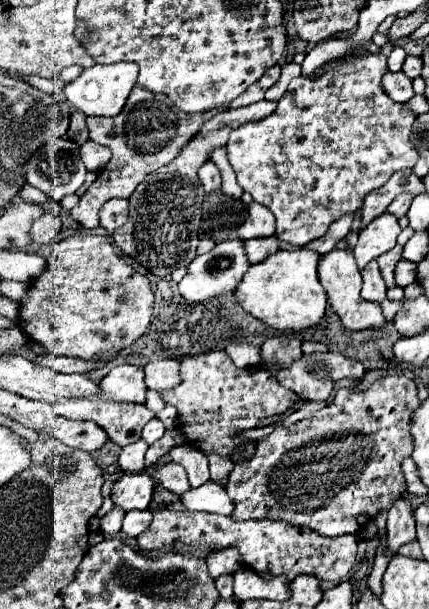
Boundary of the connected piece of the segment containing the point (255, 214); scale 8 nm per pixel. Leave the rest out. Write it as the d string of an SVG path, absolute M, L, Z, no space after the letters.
M253 202L249 208L249 216L247 220L237 228L237 234L241 240L249 240L249 238L269 238L275 234L275 220L271 216L271 212Z

